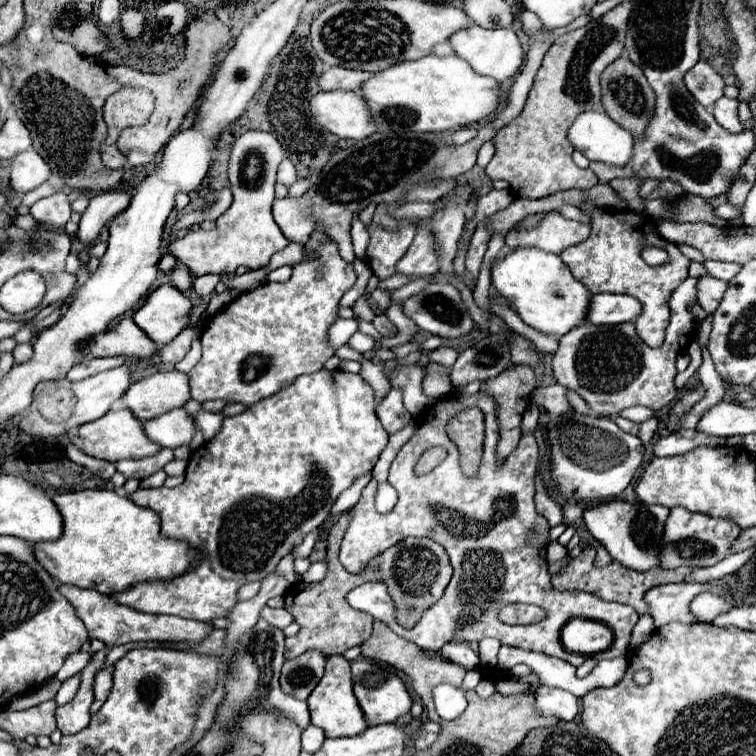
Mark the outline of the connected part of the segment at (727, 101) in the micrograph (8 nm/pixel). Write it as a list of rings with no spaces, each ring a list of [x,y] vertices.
[[[722,96],[720,100],[714,102],[712,112],[714,112],[716,122],[720,126],[724,126],[730,132],[742,132],[740,120],[738,120],[738,100],[732,100],[732,98]]]

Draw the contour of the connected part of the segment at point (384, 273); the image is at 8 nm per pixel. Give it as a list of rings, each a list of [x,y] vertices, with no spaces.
[[[402,222],[398,232],[386,232],[384,228],[370,224],[370,246],[368,246],[368,266],[380,278],[394,276],[396,262],[406,254],[412,238],[416,234],[414,222]]]

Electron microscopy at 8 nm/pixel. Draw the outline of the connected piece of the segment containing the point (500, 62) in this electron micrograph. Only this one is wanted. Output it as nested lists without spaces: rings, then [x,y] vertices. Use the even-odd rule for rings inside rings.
[[[472,26],[468,30],[462,30],[462,32],[456,32],[452,38],[450,38],[450,44],[454,48],[454,52],[464,58],[478,74],[484,74],[484,76],[492,76],[496,78],[498,82],[504,82],[508,78],[512,78],[522,62],[524,62],[524,54],[522,54],[522,46],[520,46],[520,40],[516,36],[516,32],[512,28],[498,28],[498,30],[486,30],[482,26]]]

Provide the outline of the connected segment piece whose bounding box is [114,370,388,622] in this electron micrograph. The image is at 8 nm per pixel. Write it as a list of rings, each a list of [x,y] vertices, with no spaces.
[[[320,370],[320,372],[314,372],[310,376],[300,376],[300,378],[296,378],[296,382],[292,386],[288,386],[286,390],[280,390],[272,398],[264,398],[264,400],[252,404],[242,414],[224,418],[224,424],[222,424],[222,430],[218,432],[218,436],[212,438],[212,440],[208,440],[208,442],[204,442],[202,448],[198,448],[198,450],[194,450],[190,454],[188,468],[186,468],[186,478],[184,478],[184,482],[180,486],[176,486],[172,490],[166,488],[166,486],[152,488],[152,490],[138,488],[130,496],[138,506],[152,508],[152,510],[156,510],[160,514],[160,518],[162,518],[162,534],[164,536],[176,538],[176,540],[186,540],[194,548],[200,548],[204,552],[202,564],[198,568],[190,570],[188,574],[182,574],[180,578],[168,580],[168,582],[144,582],[144,584],[136,584],[136,586],[132,586],[126,592],[116,594],[114,600],[120,602],[120,604],[130,604],[134,610],[140,610],[140,612],[176,614],[176,616],[182,616],[182,618],[192,618],[192,620],[202,620],[202,622],[212,622],[214,618],[228,616],[230,610],[238,602],[238,598],[236,598],[238,588],[244,586],[246,582],[262,580],[264,576],[272,574],[274,568],[276,568],[276,564],[288,552],[292,552],[292,548],[296,544],[300,544],[308,532],[312,532],[314,528],[318,528],[326,520],[326,516],[330,514],[332,504],[354,482],[354,478],[358,478],[360,474],[366,474],[374,466],[374,462],[378,460],[378,456],[386,448],[386,444],[388,444],[388,434],[382,430],[380,422],[376,420],[376,414],[374,414],[374,392],[372,392],[372,388],[358,374],[348,374],[348,372],[342,372],[342,370]]]

